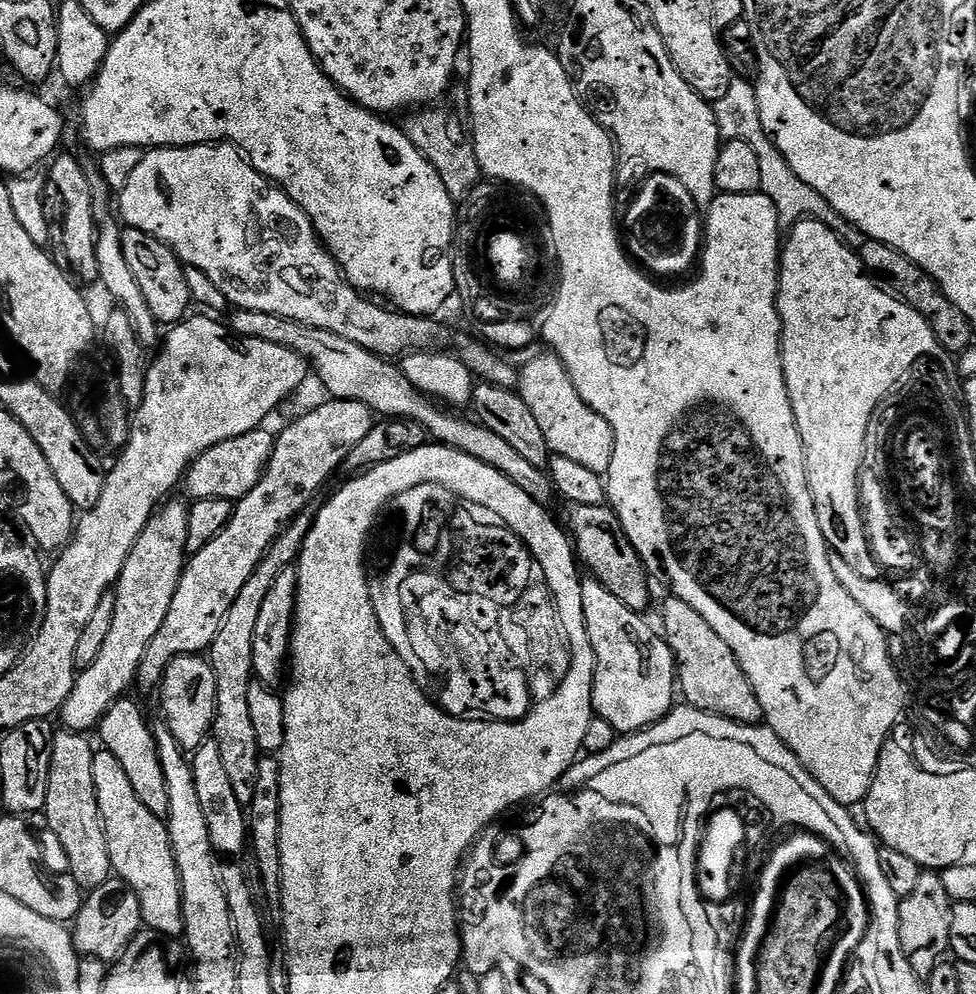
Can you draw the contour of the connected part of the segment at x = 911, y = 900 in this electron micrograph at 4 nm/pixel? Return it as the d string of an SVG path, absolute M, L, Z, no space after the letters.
M932 870L925 871L920 877L918 887L910 895L901 899L898 922L902 950L908 955L908 961L916 971L916 975L921 978L927 978L934 970L934 966L938 966L949 951L952 942L953 907L952 896L946 894L943 875Z

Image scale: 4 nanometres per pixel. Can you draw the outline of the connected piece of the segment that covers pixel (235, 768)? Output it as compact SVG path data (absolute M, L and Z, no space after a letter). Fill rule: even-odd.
M305 510L280 531L270 550L262 558L262 562L258 562L254 574L250 574L246 586L242 586L238 598L234 598L230 610L226 610L226 618L222 618L222 626L210 649L210 663L216 683L216 717L212 723L210 736L218 744L235 797L244 806L254 802L254 789L258 787L258 762L262 755L258 738L254 738L254 726L250 719L246 695L254 679L254 625L258 623L262 602L274 586L278 574L282 574L284 568L291 568L299 561L300 551L310 534L313 519L313 513Z

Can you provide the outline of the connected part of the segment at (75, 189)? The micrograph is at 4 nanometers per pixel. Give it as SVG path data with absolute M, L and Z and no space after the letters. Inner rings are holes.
M57 155L51 161L52 169L46 172L46 180L49 185L56 187L60 200L64 203L64 221L58 224L58 240L60 236L60 252L64 255L63 263L77 277L84 280L99 281L98 254L96 253L96 233L98 231L98 219L92 209L92 184L84 173L84 168L72 156Z

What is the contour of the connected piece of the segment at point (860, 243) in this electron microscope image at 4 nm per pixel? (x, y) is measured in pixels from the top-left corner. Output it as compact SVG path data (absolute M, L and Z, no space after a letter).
M733 79L730 90L726 90L721 100L715 101L714 111L718 130L725 141L741 140L754 149L754 154L758 154L758 166L762 169L760 191L770 198L770 202L774 202L780 215L781 225L791 226L800 220L817 220L830 226L830 230L834 230L834 234L838 234L838 238L842 238L842 242L849 248L859 250L864 247L866 238L862 230L858 230L858 226L854 226L849 220L838 215L830 206L830 202L826 202L826 198L818 194L818 190L806 186L806 182L802 182L802 178L794 174L790 162L786 162L786 158L777 150L776 144L768 136L768 131L762 126L756 86L751 79L749 81Z

